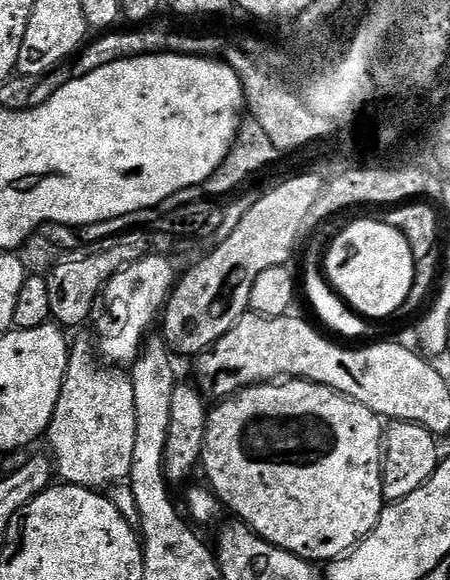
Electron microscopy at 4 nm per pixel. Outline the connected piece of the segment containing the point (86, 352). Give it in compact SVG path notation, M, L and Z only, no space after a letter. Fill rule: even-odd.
M87 337L70 342L67 374L45 441L51 444L49 456L60 482L103 491L130 478L137 410L133 408L130 376L122 368L100 360L92 338Z

